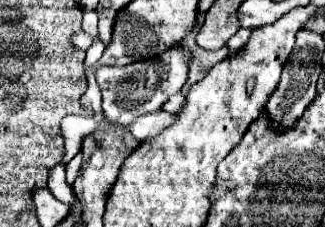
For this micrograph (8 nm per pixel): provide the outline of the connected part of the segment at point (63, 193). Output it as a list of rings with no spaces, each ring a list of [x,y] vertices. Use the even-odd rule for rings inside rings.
[[[57,164],[53,170],[51,170],[51,176],[49,176],[49,192],[63,204],[67,206],[73,206],[75,204],[75,194],[71,190],[71,186],[65,182],[65,166],[63,164]]]

